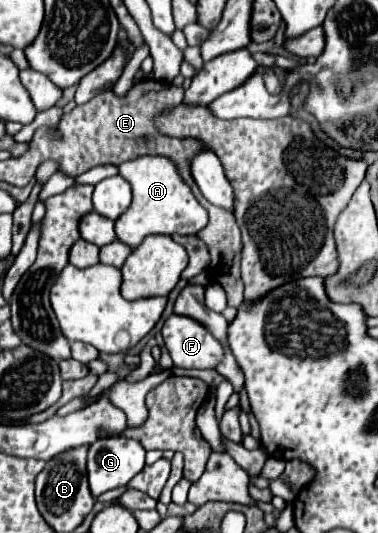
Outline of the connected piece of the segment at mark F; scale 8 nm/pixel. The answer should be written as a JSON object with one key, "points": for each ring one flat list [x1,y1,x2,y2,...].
{"points":[[179,314,167,318,163,340,177,368,215,368,225,354,223,344,201,322]]}

